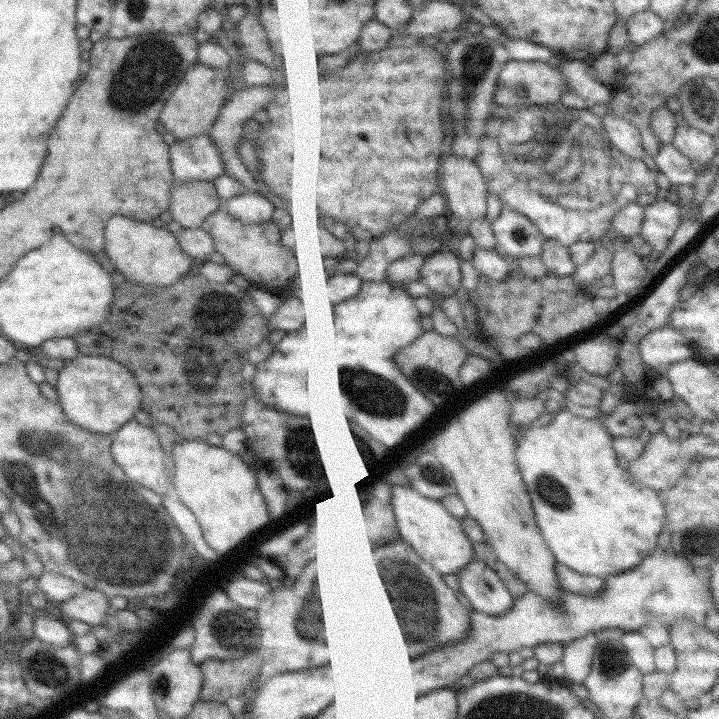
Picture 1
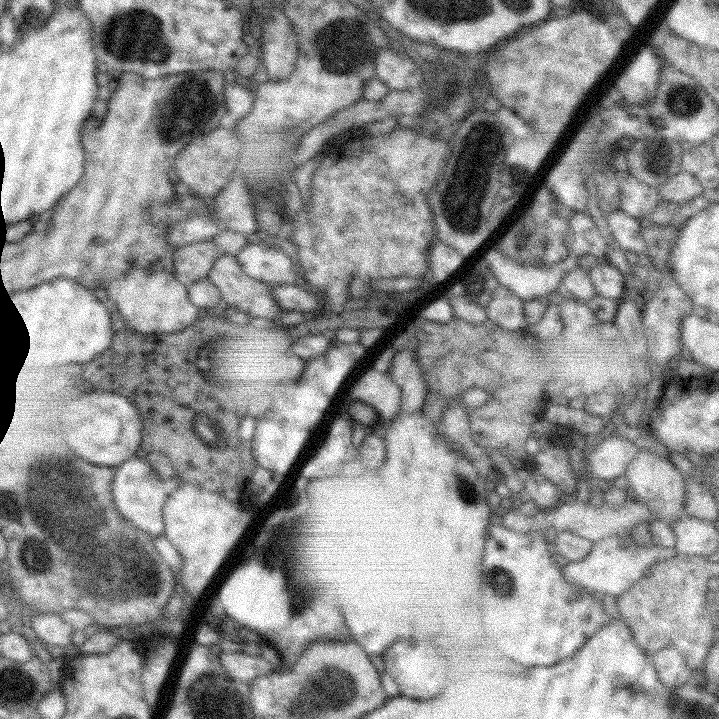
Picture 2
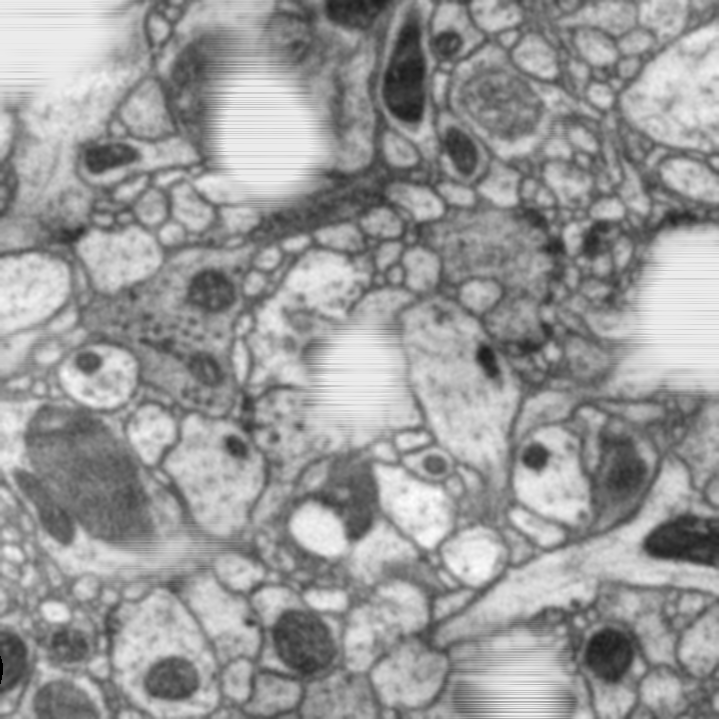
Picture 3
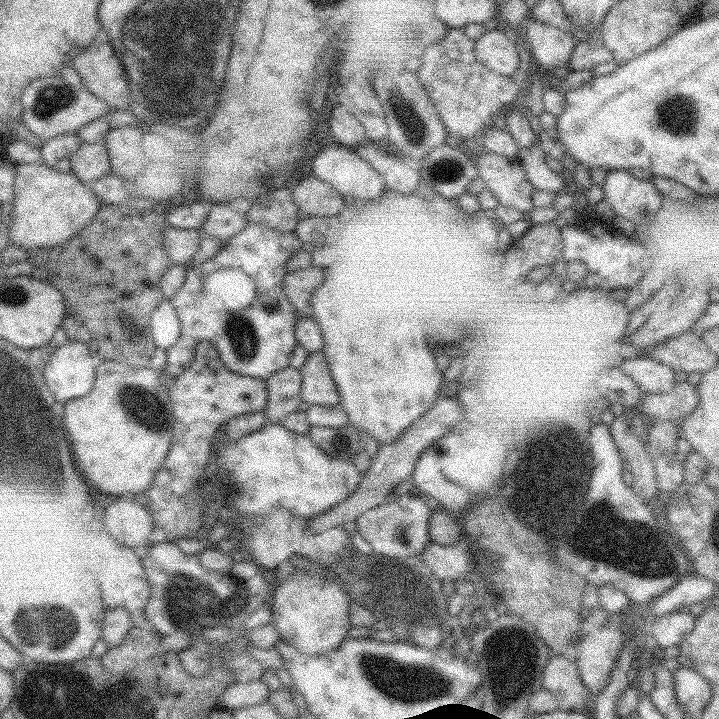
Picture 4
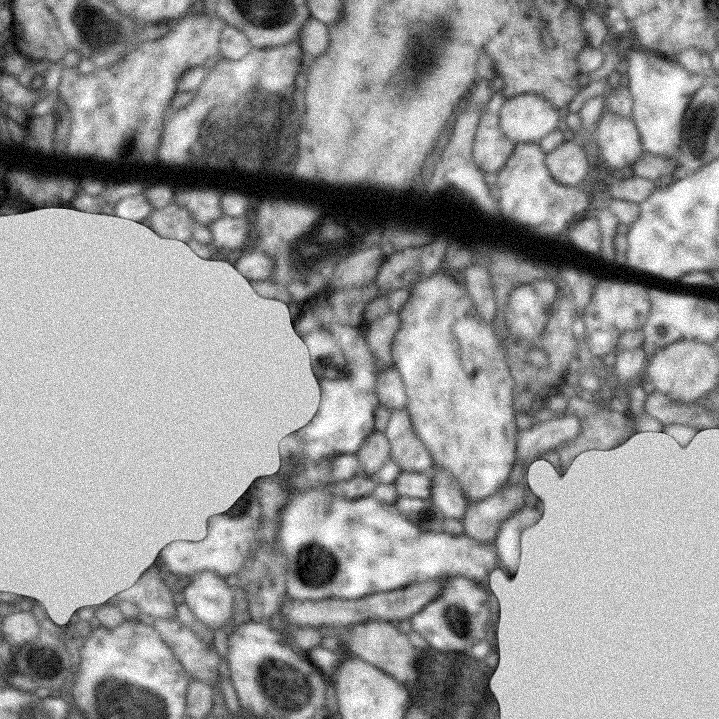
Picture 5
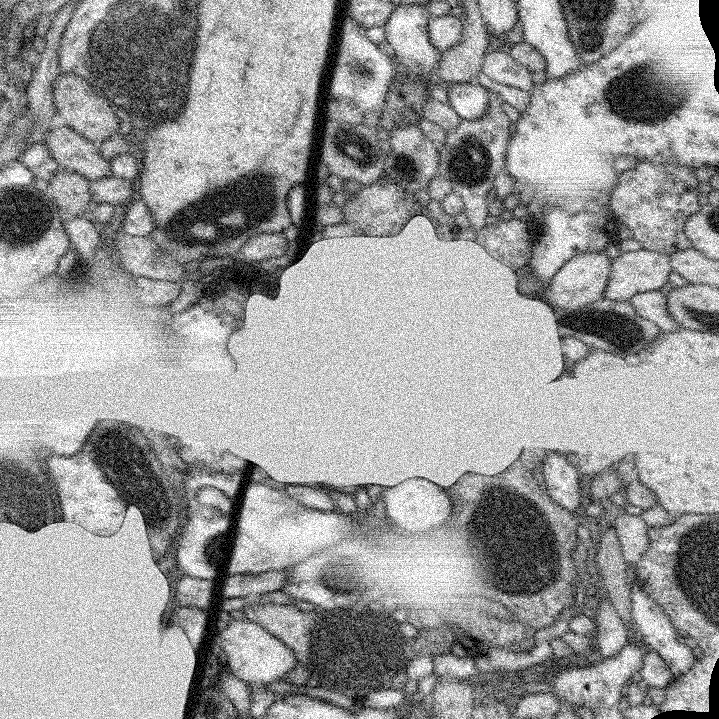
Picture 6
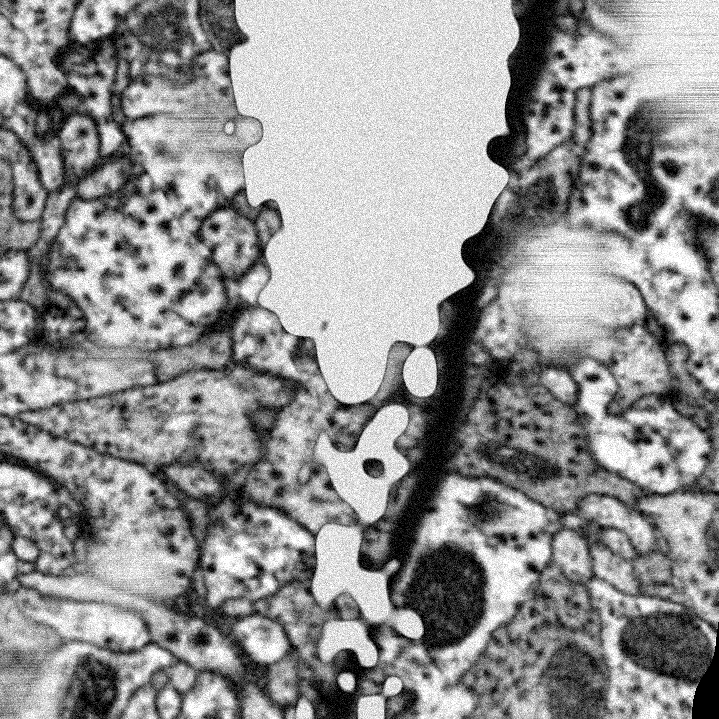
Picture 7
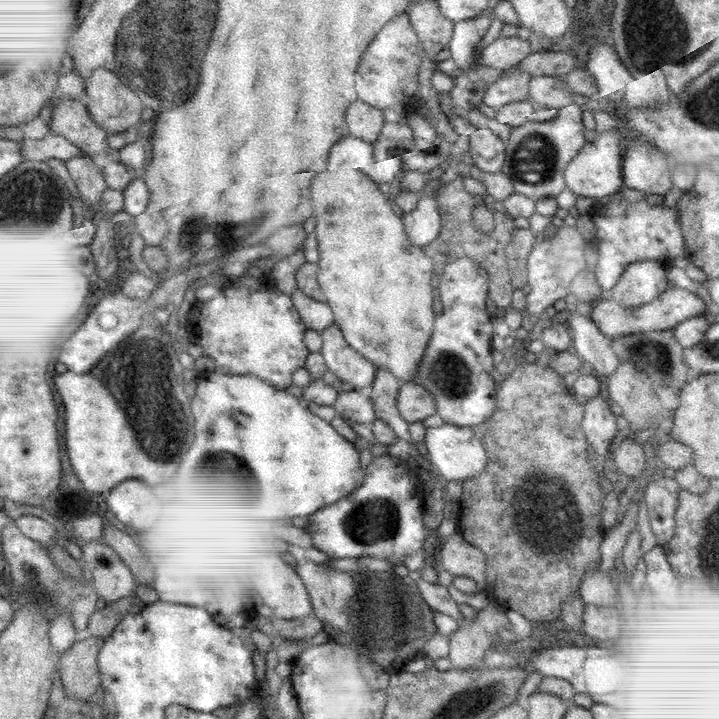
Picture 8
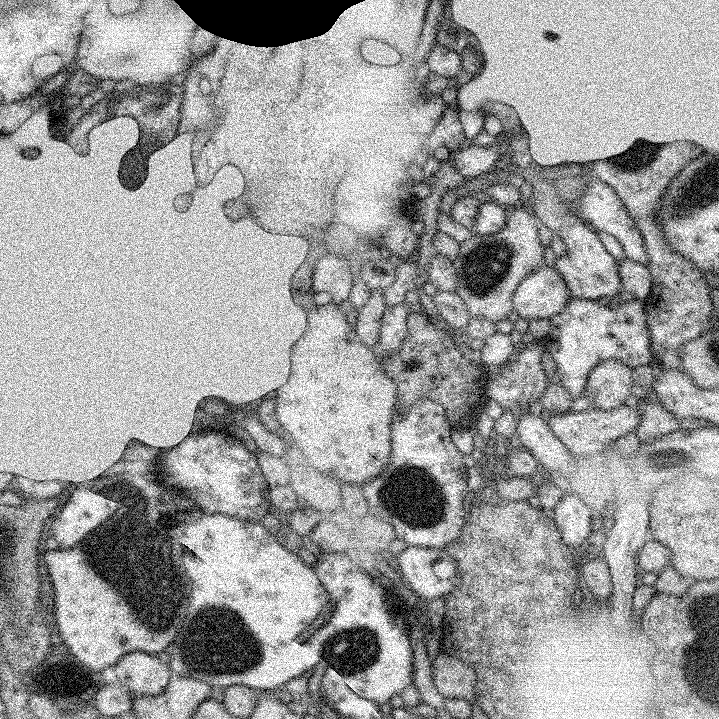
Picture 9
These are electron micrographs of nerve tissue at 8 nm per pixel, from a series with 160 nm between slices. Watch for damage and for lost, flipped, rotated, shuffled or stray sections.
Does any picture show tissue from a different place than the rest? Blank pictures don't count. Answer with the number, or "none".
7

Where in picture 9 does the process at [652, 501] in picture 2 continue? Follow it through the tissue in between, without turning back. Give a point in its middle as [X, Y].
[611, 381]

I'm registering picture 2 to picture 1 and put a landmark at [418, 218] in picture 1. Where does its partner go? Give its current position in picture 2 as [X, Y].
[410, 290]

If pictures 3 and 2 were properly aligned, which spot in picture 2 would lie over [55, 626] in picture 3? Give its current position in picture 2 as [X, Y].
[7, 659]

